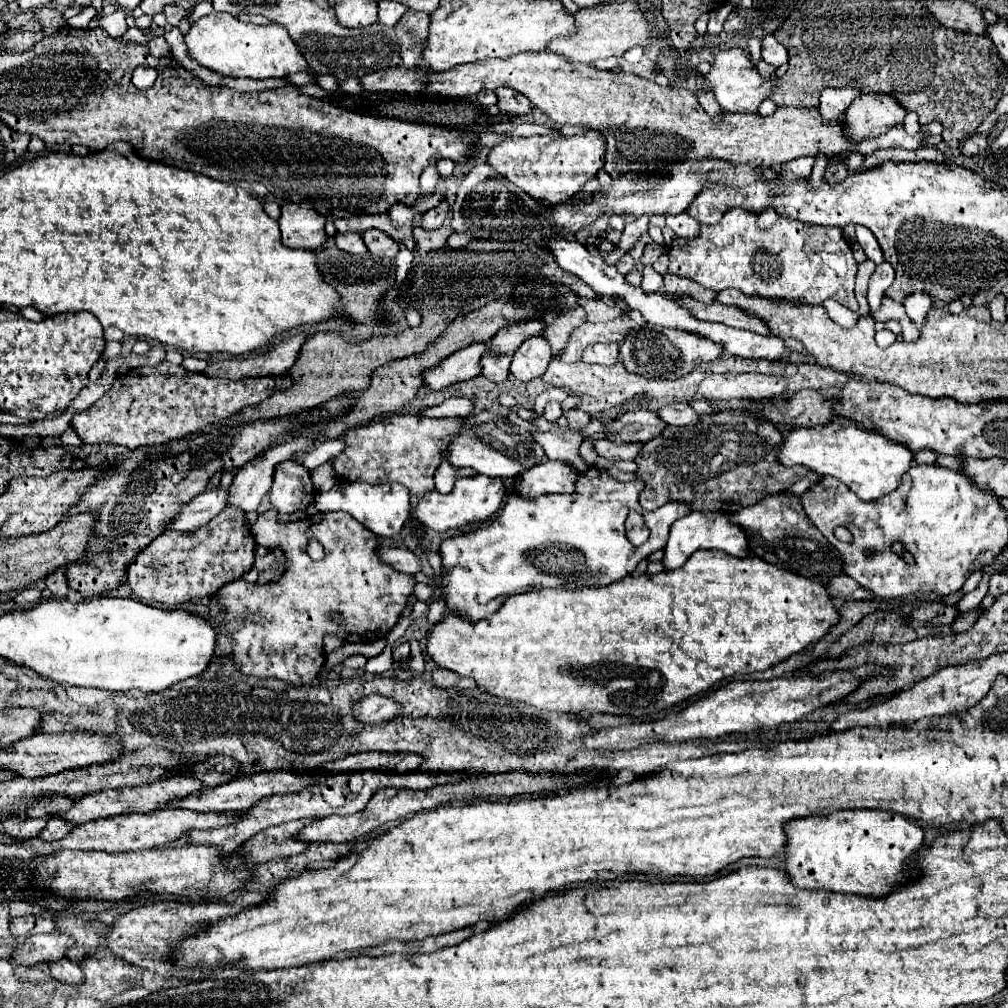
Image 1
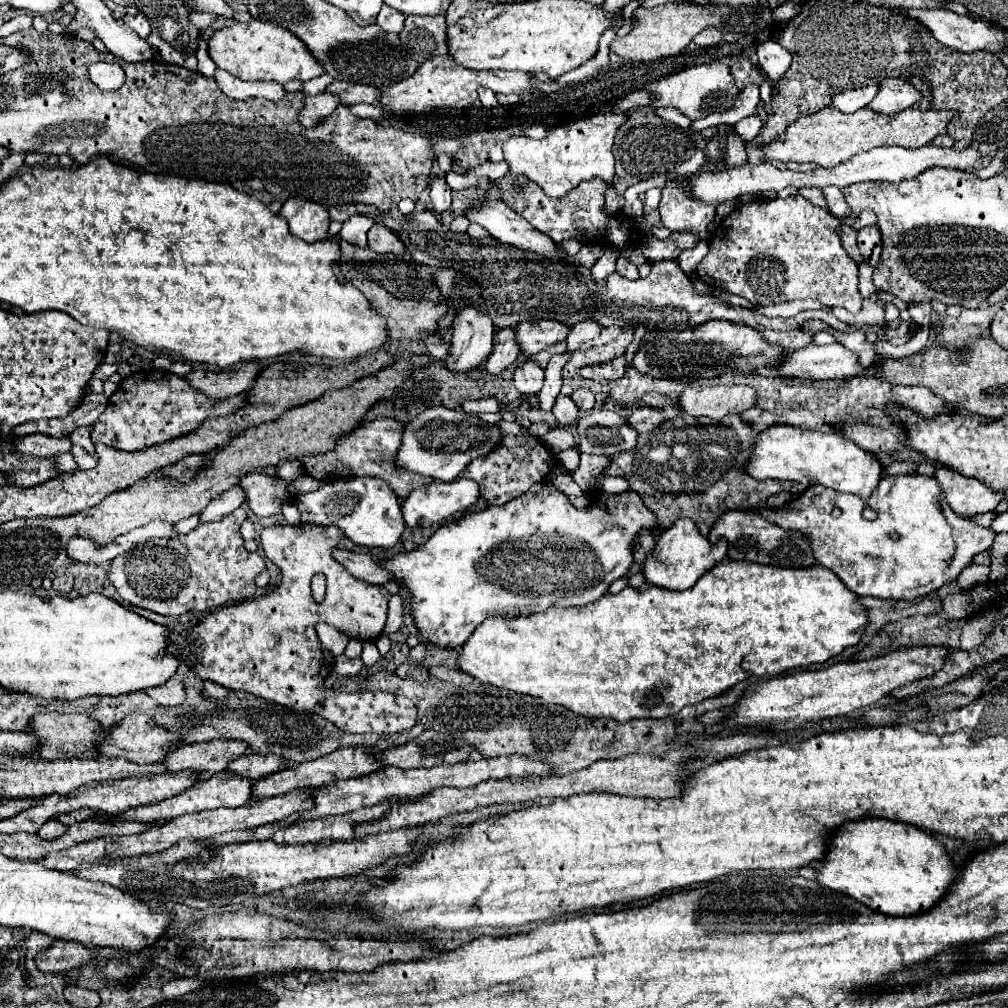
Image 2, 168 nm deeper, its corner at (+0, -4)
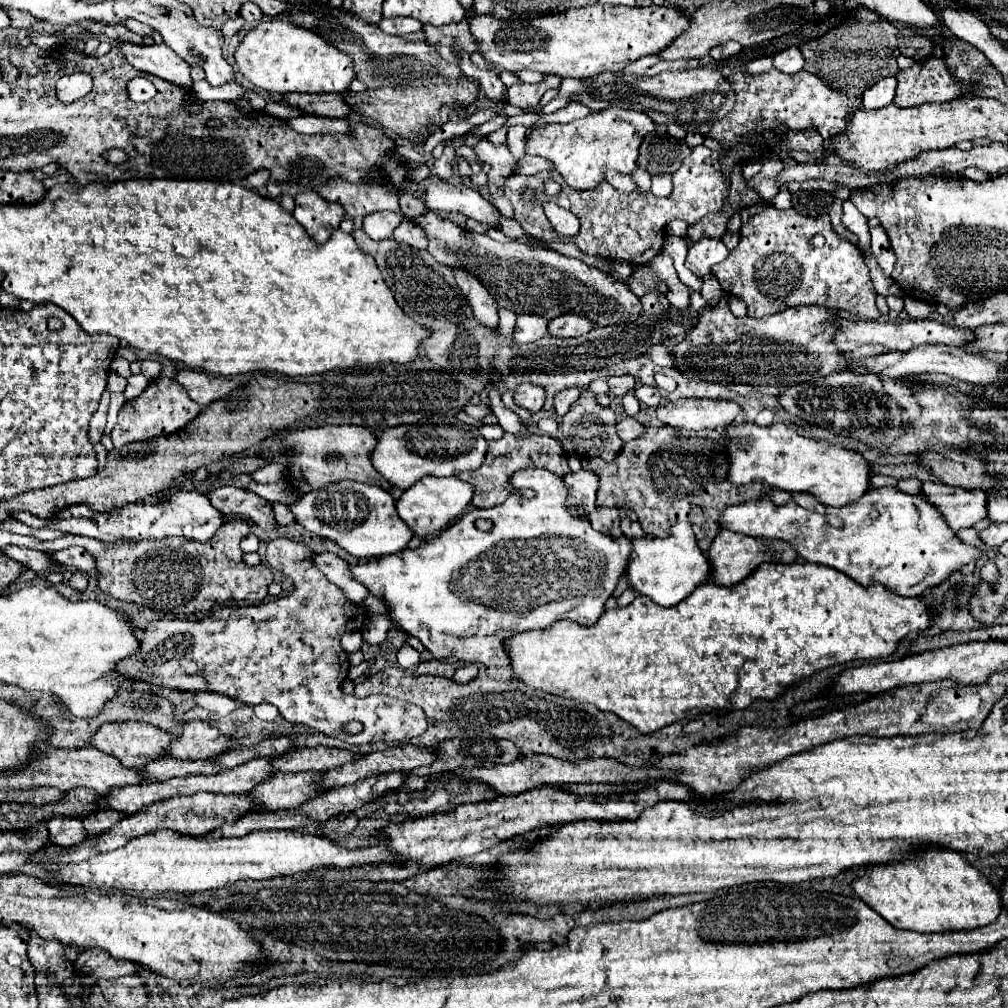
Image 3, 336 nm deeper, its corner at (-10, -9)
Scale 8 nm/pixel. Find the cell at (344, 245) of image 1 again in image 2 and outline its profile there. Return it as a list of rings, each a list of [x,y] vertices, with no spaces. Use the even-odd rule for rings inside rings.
[[[355,215],[351,219],[347,219],[343,223],[343,229],[339,233],[339,237],[351,245],[359,245],[359,247],[367,247],[367,231],[375,225],[375,221],[371,217],[365,215]]]

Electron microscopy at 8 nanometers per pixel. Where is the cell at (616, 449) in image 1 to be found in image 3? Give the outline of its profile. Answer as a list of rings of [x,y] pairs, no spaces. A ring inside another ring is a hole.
[[[579,470],[563,478],[567,484],[567,508],[575,518],[587,518],[595,510],[595,494],[599,488],[599,478],[589,470]]]

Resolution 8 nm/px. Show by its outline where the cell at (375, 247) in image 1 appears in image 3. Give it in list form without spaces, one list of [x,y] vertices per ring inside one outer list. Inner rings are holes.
[[[407,218],[397,226],[397,230],[393,232],[393,238],[413,248],[427,248],[427,242],[429,242],[423,228],[415,220],[407,220]]]

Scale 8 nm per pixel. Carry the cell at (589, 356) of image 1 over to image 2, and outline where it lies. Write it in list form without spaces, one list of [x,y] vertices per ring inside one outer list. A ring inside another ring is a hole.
[[[619,355],[619,357],[615,357],[613,361],[607,361],[607,363],[587,365],[579,373],[581,373],[581,377],[593,379],[593,381],[599,381],[599,383],[619,379],[625,373],[625,355]]]

